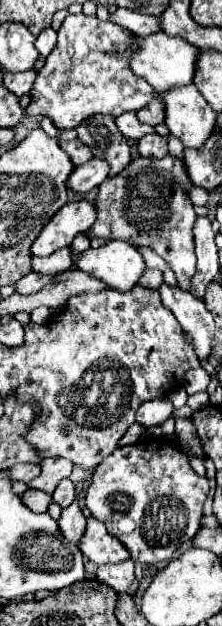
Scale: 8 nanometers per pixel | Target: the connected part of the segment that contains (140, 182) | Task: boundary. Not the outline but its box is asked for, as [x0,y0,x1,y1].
[89,155,197,291]

